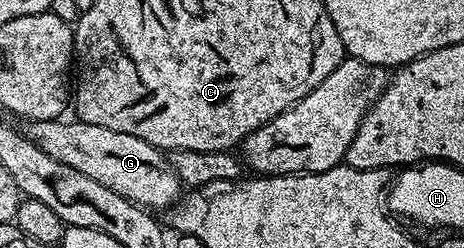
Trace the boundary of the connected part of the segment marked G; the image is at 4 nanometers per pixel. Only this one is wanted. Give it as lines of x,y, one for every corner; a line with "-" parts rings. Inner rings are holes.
59,119
56,121
31,121
25,126
24,132
30,142
44,155
64,163
68,167
76,167
80,175
88,175
88,179
96,179
96,183
104,183
108,191
116,191
116,195
124,195
133,205
141,205
151,211
169,210
183,196
184,186
174,173
163,150
144,139
136,139
136,135
124,135
124,131
112,131
108,127
96,127
96,123
84,123
77,119

